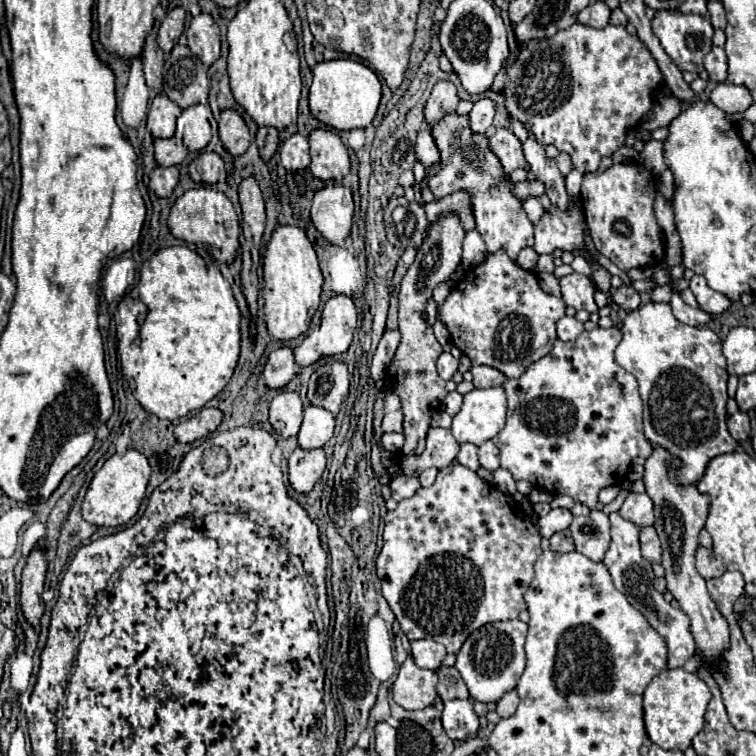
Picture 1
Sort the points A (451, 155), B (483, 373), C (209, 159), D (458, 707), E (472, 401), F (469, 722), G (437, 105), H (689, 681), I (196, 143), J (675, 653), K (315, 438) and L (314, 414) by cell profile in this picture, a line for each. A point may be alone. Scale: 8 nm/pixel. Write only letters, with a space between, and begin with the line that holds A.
A
B
C
D F
E
G
H
I
J
K L

